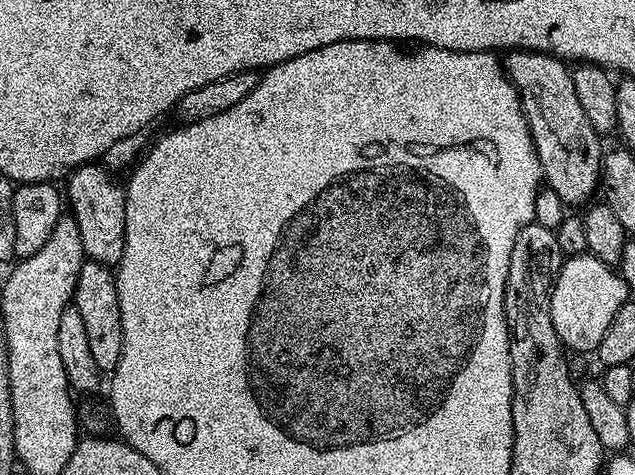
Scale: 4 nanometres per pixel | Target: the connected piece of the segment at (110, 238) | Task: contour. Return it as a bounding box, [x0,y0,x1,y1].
[65,162,127,266]

